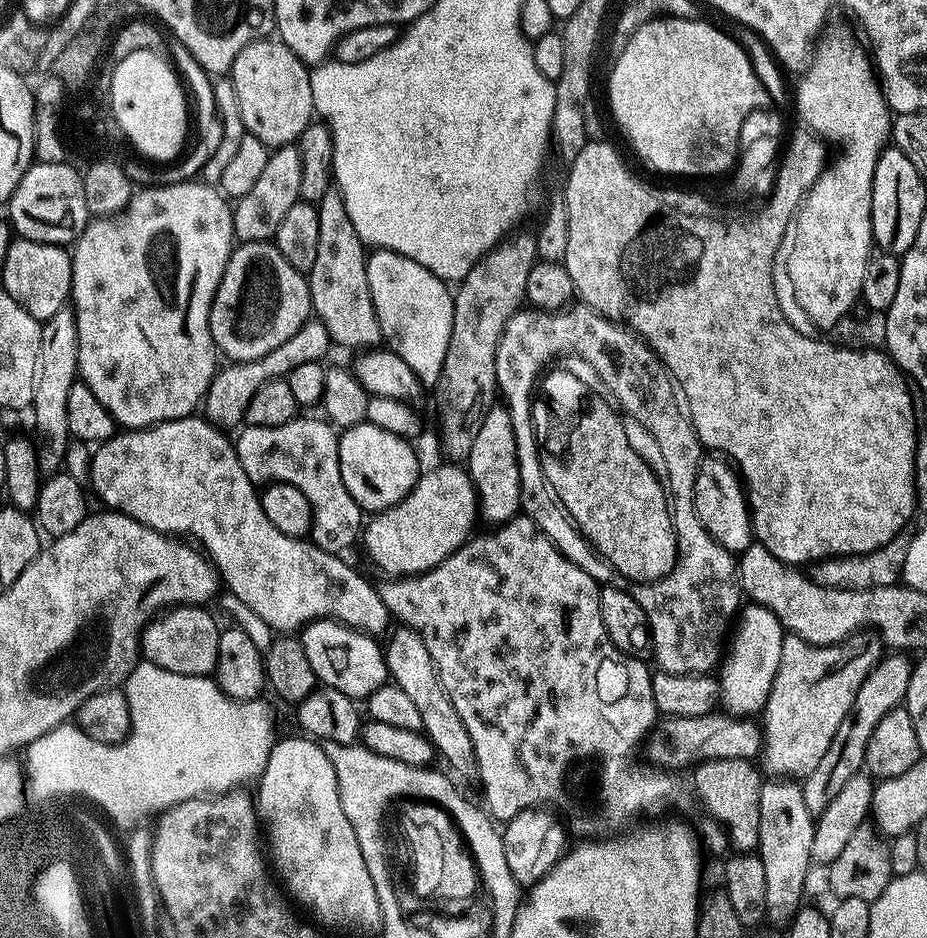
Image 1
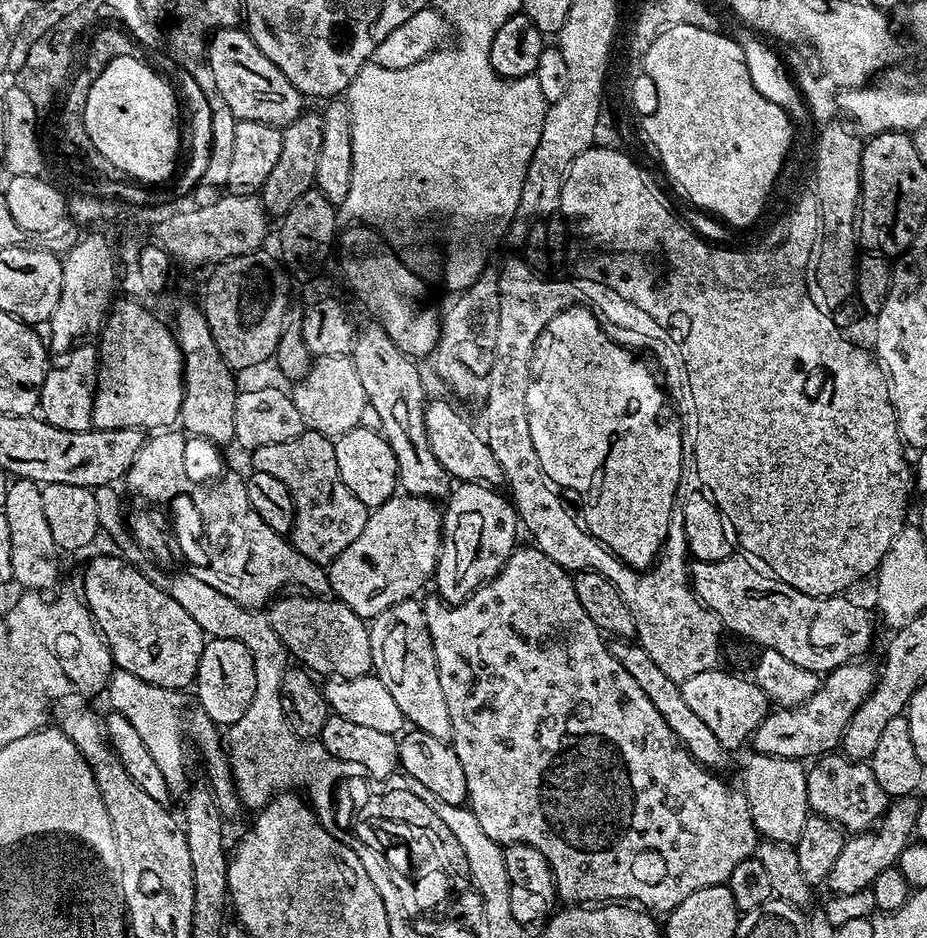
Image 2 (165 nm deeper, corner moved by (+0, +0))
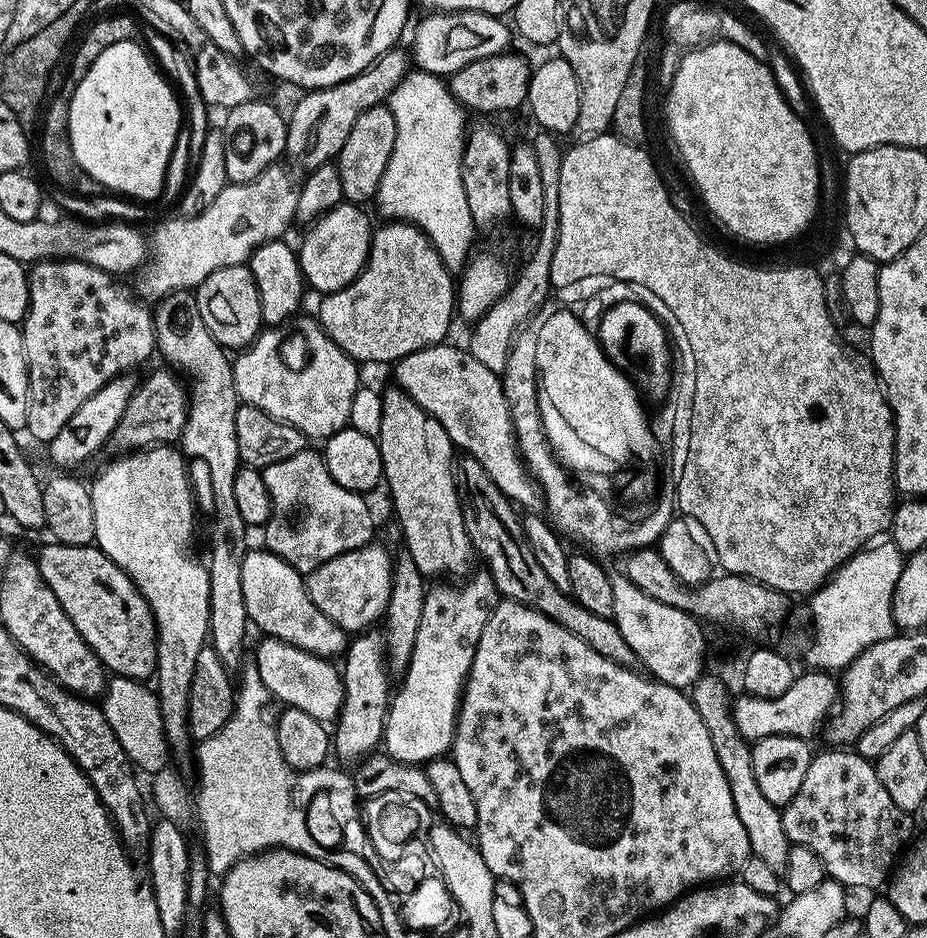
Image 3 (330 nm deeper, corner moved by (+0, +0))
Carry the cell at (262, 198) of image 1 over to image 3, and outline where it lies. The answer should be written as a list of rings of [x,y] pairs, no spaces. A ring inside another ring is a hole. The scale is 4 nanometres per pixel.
[[[397,46],[382,54],[366,71],[341,84],[329,88],[314,88],[303,93],[304,96],[292,108],[292,116],[287,117],[288,137],[286,152],[293,156],[304,170],[311,170],[331,164],[342,150],[346,137],[350,135],[350,126],[358,122],[362,110],[387,101],[388,95],[396,89],[398,82],[410,71],[410,56],[403,47]]]

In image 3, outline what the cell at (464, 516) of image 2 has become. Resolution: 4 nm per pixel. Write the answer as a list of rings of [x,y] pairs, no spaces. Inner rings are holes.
[[[486,570],[473,571],[467,577],[468,584],[455,588],[455,583],[440,582],[437,588],[429,587],[424,593],[422,622],[418,622],[418,638],[414,638],[414,654],[408,668],[402,674],[404,685],[395,689],[388,705],[388,718],[384,722],[382,748],[393,760],[403,764],[427,765],[429,760],[439,760],[449,755],[456,733],[456,715],[460,713],[460,698],[464,695],[464,683],[474,662],[474,650],[490,614],[502,597],[496,589],[494,578]]]

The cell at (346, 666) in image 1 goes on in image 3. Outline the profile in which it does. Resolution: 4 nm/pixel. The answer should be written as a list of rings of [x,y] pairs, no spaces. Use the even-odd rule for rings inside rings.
[[[261,550],[245,551],[242,562],[242,595],[246,597],[246,614],[253,625],[264,631],[265,637],[298,646],[315,656],[336,658],[347,649],[349,633],[344,632],[314,602],[308,593],[305,577],[291,568],[281,556]]]

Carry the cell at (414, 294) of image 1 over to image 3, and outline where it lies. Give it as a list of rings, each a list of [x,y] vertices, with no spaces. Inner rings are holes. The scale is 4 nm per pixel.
[[[341,202],[323,216],[312,221],[304,241],[298,244],[300,268],[309,289],[312,288],[319,294],[337,292],[342,290],[354,278],[360,276],[364,264],[368,260],[368,251],[372,245],[374,224],[368,221],[365,209],[359,204]]]

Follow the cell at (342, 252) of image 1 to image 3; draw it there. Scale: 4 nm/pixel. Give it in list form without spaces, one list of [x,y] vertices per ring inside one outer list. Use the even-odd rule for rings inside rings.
[[[385,387],[382,395],[382,430],[378,437],[384,467],[382,480],[385,485],[388,483],[396,520],[408,543],[406,555],[426,578],[463,577],[469,571],[468,563],[472,558],[474,560],[474,549],[468,541],[464,515],[456,493],[452,439],[438,418],[424,412],[414,398],[399,388]]]

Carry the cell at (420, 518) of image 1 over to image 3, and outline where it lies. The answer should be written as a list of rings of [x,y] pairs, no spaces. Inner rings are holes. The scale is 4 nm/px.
[[[373,542],[338,554],[338,558],[330,558],[330,562],[307,573],[308,593],[314,606],[318,606],[326,618],[330,618],[344,632],[359,634],[371,629],[375,625],[372,623],[376,619],[377,623],[387,613],[393,567],[393,553],[388,553],[379,542]]]

